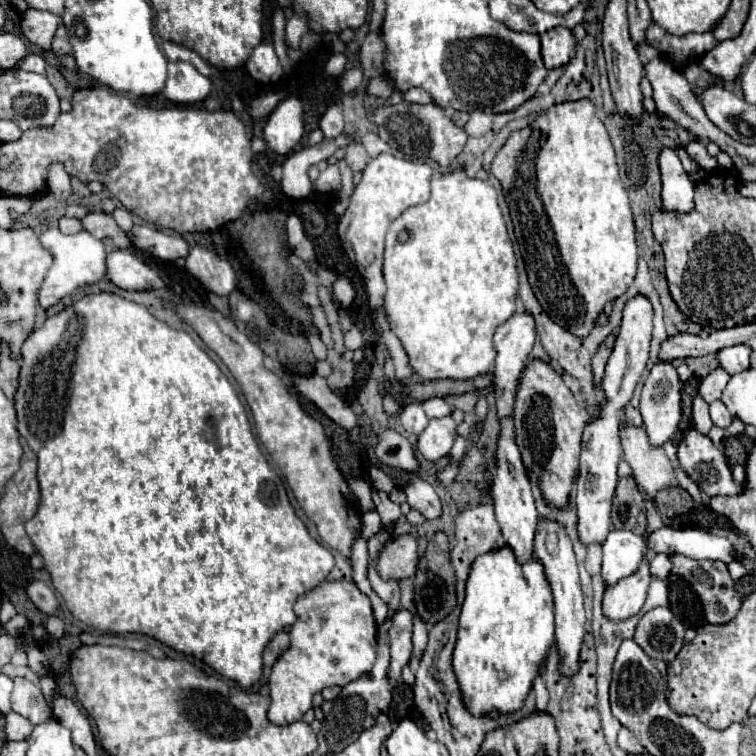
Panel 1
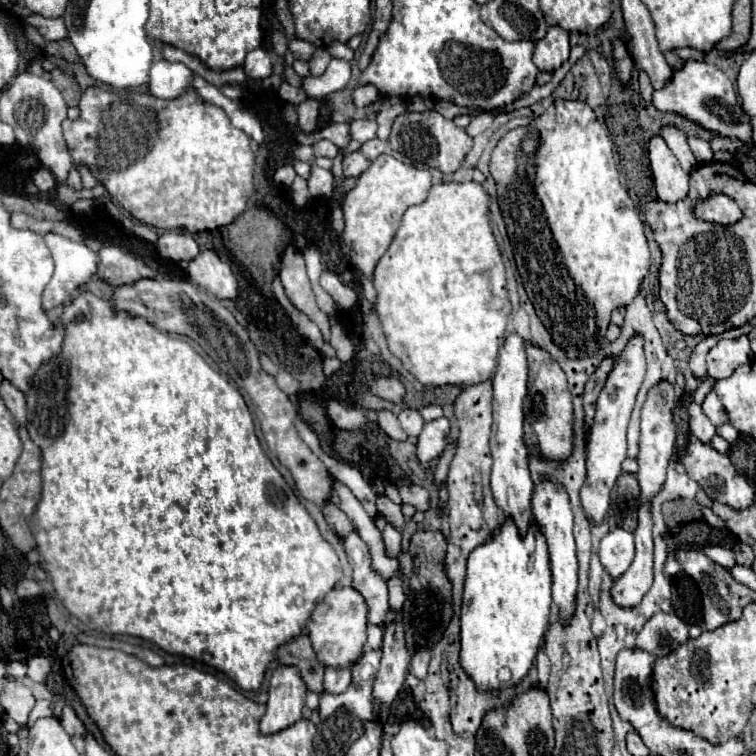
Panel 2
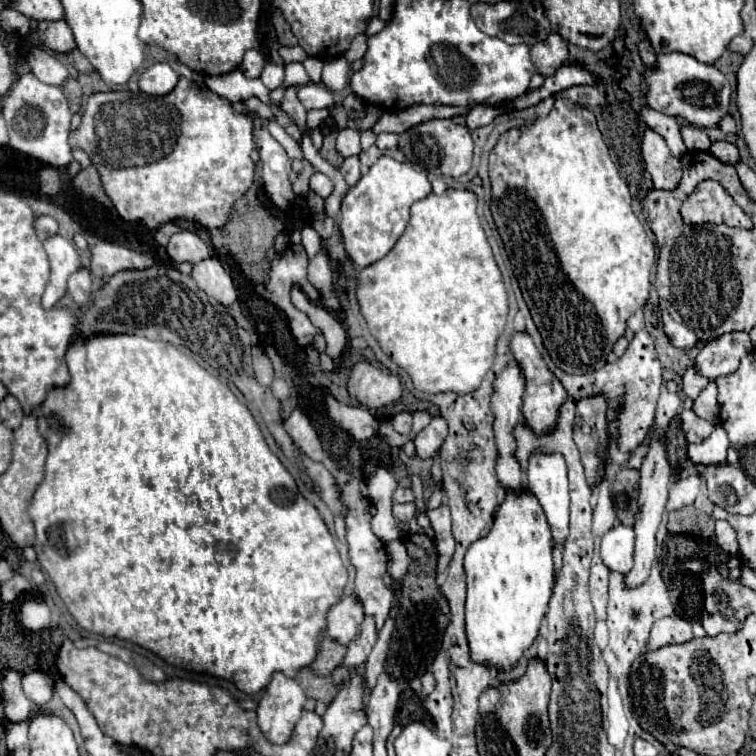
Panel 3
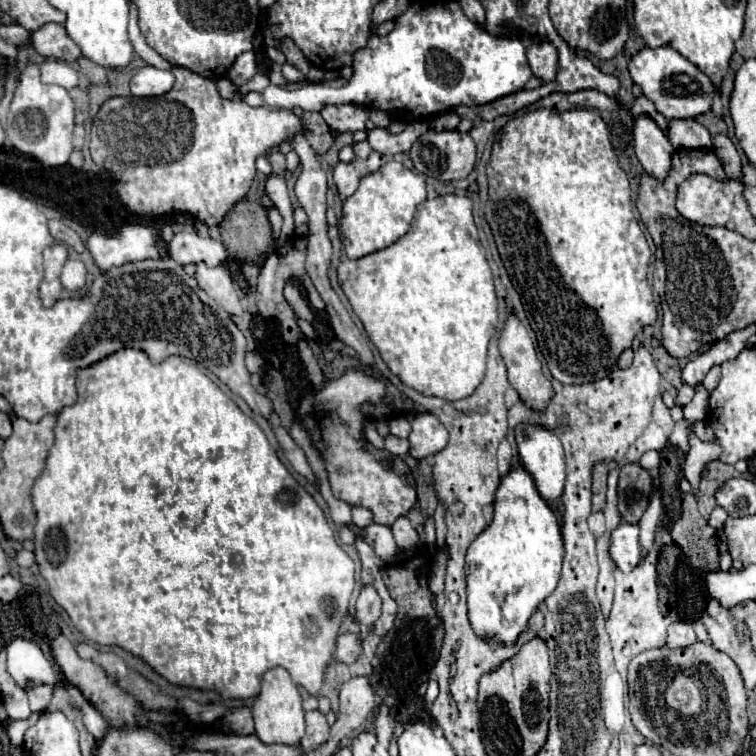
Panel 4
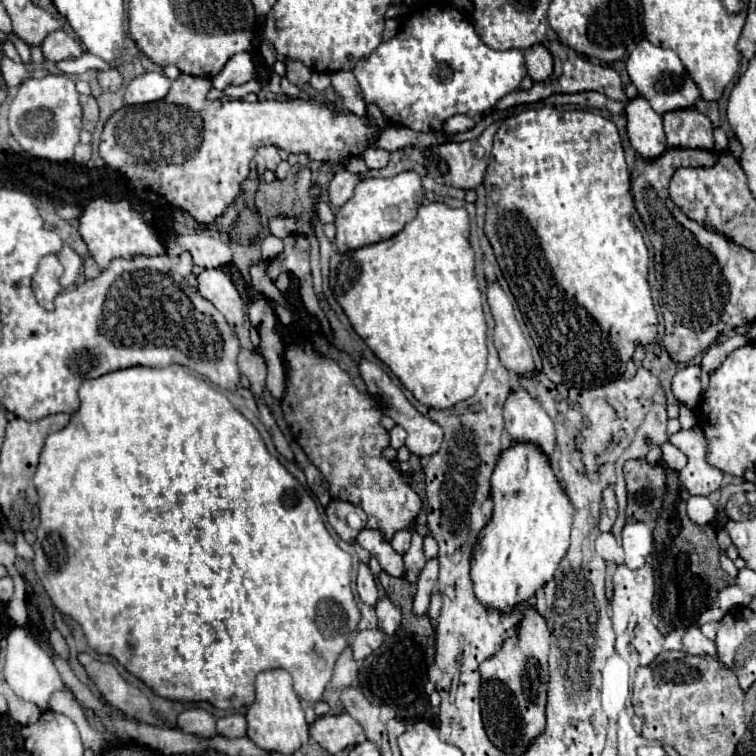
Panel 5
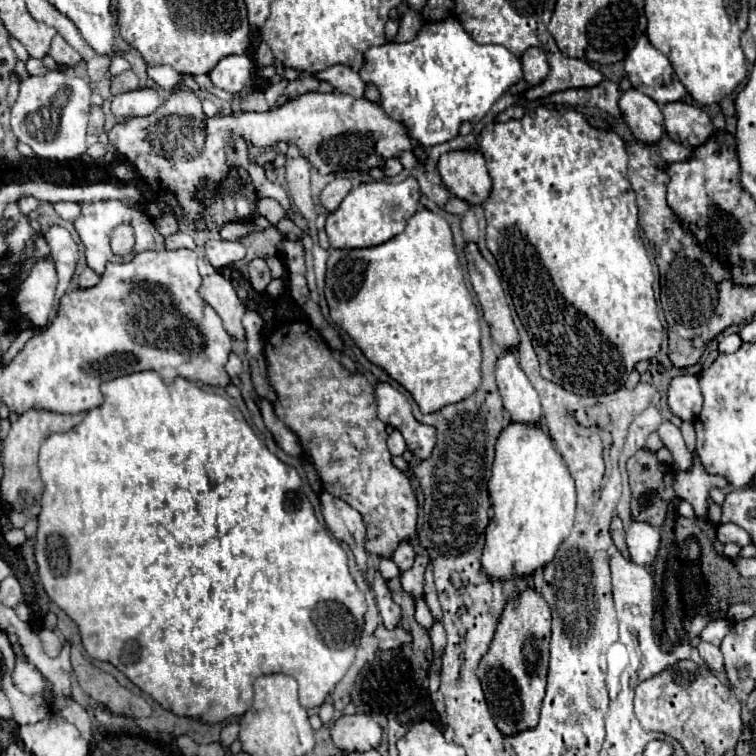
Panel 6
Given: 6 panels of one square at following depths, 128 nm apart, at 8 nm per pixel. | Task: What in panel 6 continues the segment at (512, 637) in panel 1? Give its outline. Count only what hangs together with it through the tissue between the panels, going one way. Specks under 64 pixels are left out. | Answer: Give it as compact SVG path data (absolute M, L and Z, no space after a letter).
M510 424L502 430L496 444L496 458L492 466L492 476L488 480L488 492L492 498L494 516L486 526L486 544L480 554L480 566L484 576L490 582L494 580L512 580L534 574L538 568L550 564L556 556L560 544L568 538L574 524L576 510L576 490L574 480L562 462L562 456L556 452L554 442L542 428L532 428L524 424Z

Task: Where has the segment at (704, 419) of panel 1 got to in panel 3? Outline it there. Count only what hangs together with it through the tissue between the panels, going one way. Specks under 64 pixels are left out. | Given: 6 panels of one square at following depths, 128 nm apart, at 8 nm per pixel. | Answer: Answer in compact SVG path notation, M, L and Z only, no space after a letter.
M684 410L684 412L680 414L680 418L682 418L682 430L684 430L686 440L688 440L690 444L700 444L700 442L704 442L704 440L710 436L712 428L714 428L712 422L698 418L698 416L694 414L694 410Z

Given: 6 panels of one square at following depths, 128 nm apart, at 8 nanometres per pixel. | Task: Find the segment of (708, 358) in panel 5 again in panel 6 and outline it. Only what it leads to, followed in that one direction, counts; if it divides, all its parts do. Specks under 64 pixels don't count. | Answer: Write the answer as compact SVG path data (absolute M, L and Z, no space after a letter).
M728 334L724 336L720 342L718 342L718 354L730 354L730 352L736 352L740 348L742 340L738 334Z

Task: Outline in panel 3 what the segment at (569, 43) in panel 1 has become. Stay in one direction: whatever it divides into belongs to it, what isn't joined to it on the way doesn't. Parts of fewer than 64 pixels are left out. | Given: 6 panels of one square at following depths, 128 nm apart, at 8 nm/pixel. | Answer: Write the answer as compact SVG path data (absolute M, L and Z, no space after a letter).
M552 32L546 40L530 48L532 62L542 76L552 76L560 66L568 62L568 46L560 34Z

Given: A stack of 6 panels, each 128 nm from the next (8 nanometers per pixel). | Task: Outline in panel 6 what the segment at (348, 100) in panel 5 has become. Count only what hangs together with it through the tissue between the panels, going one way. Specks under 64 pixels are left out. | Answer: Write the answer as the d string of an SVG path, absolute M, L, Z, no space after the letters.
M336 64L332 68L326 68L320 72L320 80L326 80L330 82L338 92L344 92L352 98L362 98L364 96L364 82L362 78L350 70L348 66L342 66L342 64Z

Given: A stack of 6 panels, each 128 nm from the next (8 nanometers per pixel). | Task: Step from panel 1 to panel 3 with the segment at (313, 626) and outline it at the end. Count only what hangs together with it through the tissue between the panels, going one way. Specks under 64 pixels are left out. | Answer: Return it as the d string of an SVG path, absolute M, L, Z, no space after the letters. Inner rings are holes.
M342 596L340 602L328 610L326 620L328 620L326 624L328 636L338 644L348 646L364 620L360 600L356 600L356 596ZM274 672L258 704L258 726L270 744L284 744L302 714L306 696L296 680Z

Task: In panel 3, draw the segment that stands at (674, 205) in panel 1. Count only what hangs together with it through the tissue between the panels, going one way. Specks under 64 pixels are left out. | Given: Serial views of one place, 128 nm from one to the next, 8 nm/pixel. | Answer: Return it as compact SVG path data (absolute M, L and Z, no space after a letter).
M650 128L644 132L642 158L646 162L646 170L652 176L654 188L672 190L676 184L680 184L680 160L672 156L664 138Z

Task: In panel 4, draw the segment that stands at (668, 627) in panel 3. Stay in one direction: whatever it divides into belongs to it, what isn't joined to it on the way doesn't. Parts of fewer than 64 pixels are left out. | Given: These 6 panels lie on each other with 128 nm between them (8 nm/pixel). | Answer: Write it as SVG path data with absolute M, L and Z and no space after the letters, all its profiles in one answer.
M674 622L668 628L668 636L666 636L666 646L668 648L690 646L694 642L696 642L696 634L694 634L694 626L690 622Z

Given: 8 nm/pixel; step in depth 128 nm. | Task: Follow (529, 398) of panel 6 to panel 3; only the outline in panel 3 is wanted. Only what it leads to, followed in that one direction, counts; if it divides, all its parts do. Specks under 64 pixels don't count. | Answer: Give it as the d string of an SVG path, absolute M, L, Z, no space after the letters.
M534 454L526 474L526 488L536 496L548 518L554 544L566 544L570 498L564 458L560 454Z

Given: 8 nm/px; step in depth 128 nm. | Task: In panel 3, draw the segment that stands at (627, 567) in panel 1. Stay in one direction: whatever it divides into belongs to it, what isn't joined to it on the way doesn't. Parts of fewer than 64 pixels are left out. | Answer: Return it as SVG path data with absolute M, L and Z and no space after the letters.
M616 526L602 536L602 562L620 574L628 574L634 564L634 530L628 526Z

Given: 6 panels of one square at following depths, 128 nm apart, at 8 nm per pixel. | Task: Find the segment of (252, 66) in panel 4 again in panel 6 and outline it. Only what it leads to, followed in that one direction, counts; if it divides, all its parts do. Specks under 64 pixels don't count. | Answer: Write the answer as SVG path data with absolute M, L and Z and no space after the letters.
M226 56L208 76L218 88L236 94L250 82L250 70L252 62L248 56Z

